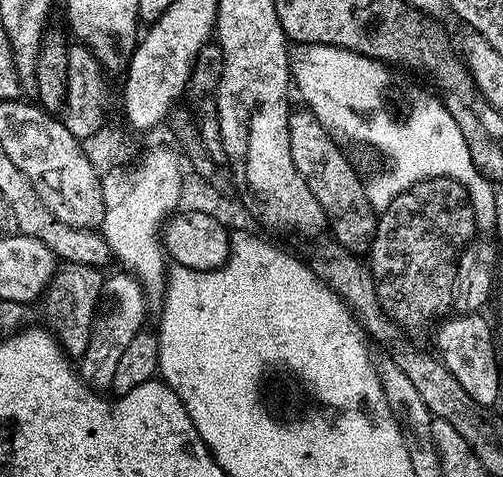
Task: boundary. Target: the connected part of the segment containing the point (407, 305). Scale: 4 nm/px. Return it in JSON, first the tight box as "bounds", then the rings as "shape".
{"bounds":[370,178,476,331],"shape":[[[424,178],[413,186],[411,183],[389,202],[392,203],[385,210],[379,211],[376,235],[370,251],[370,269],[372,279],[376,281],[380,307],[401,331],[424,330],[432,325],[435,327],[453,309],[456,265],[476,234],[476,210],[472,207],[472,198],[467,188],[452,178]]]}

